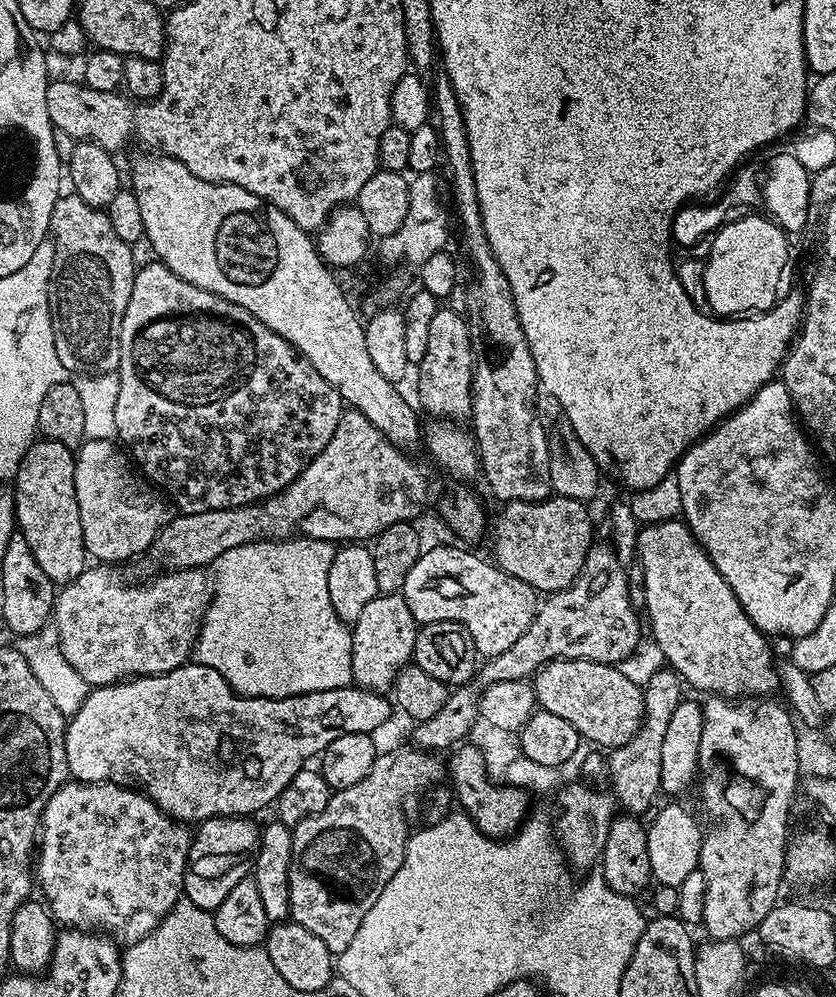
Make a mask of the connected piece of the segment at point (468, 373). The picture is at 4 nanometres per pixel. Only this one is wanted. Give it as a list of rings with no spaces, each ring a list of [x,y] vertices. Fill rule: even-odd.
[[[437,307],[430,321],[430,342],[426,342],[426,358],[418,365],[420,377],[416,388],[420,391],[419,407],[429,412],[429,417],[464,422],[472,414],[472,362],[474,353],[468,321],[452,308]]]

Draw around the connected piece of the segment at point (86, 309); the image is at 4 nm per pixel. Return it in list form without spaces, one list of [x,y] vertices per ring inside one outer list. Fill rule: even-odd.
[[[75,194],[61,195],[54,206],[50,239],[54,246],[54,270],[48,279],[48,303],[52,310],[54,346],[65,373],[112,374],[120,366],[120,331],[126,314],[126,302],[136,277],[137,261],[132,261],[133,245],[114,232],[107,211],[82,202]]]

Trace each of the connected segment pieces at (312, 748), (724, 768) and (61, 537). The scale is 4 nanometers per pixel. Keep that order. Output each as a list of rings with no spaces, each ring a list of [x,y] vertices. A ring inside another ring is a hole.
[[[189,662],[162,675],[133,677],[128,681],[120,681],[117,684],[101,685],[91,689],[82,706],[76,711],[65,725],[64,749],[66,750],[69,775],[79,783],[112,783],[124,787],[135,787],[143,791],[145,795],[174,820],[183,824],[201,823],[216,816],[252,816],[259,808],[264,808],[273,803],[285,786],[305,766],[317,759],[344,732],[346,734],[376,734],[376,731],[391,718],[394,713],[393,705],[387,695],[379,692],[367,692],[364,688],[349,686],[335,688],[334,690],[322,690],[321,692],[307,692],[301,696],[287,696],[286,698],[262,698],[261,696],[242,696],[218,674],[218,670],[205,664]]]
[[[715,694],[703,701],[704,726],[702,728],[702,746],[700,747],[700,767],[702,773],[702,784],[704,780],[704,804],[708,807],[709,816],[714,819],[706,824],[702,832],[700,842],[700,866],[699,875],[704,875],[704,928],[707,934],[714,940],[740,940],[747,932],[755,933],[759,929],[762,918],[770,914],[770,910],[776,907],[780,896],[780,884],[785,883],[784,860],[790,843],[788,834],[788,811],[792,808],[792,799],[798,796],[798,785],[801,783],[802,775],[798,762],[798,742],[796,741],[797,725],[794,716],[783,703],[775,704],[775,699],[768,698],[763,702],[737,702],[732,698],[725,698]]]
[[[40,438],[30,446],[30,450],[26,450],[14,481],[18,531],[26,538],[46,578],[50,578],[57,586],[78,578],[78,574],[82,574],[86,567],[82,518],[78,514],[74,486],[75,473],[73,449],[60,442]]]

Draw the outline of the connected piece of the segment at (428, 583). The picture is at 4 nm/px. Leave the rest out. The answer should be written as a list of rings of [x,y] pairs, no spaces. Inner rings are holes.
[[[456,547],[460,548],[421,551],[418,562],[414,562],[410,574],[406,574],[402,589],[406,606],[410,606],[410,614],[414,614],[417,625],[454,622],[463,626],[481,657],[502,654],[526,634],[536,616],[538,593],[526,582],[496,567],[491,559],[483,560],[467,552],[464,549],[467,547]]]

